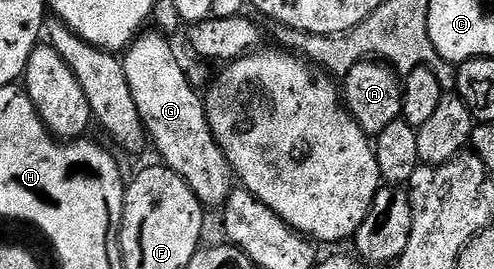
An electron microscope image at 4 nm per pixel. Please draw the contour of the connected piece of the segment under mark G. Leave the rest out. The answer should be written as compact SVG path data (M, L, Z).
M159 31L147 32L140 32L127 46L121 62L150 144L163 156L162 164L181 175L204 206L222 206L231 194L233 174L227 156L211 134L204 98L191 85L184 63L179 62L174 47L163 38L166 36Z

